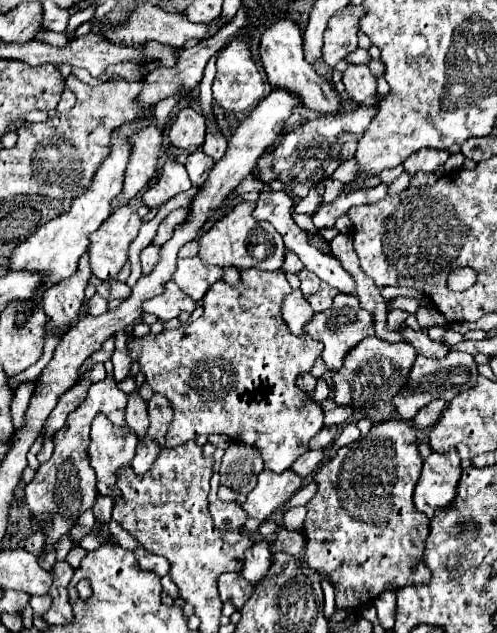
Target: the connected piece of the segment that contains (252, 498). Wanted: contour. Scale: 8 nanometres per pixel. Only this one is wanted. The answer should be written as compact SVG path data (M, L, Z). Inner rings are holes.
M263 470L257 478L257 486L249 492L241 508L249 518L263 522L269 514L281 508L301 488L301 484L303 480L293 470L285 470L283 474Z

